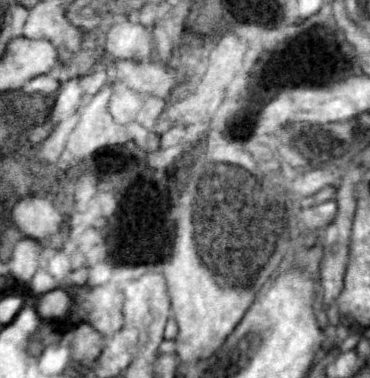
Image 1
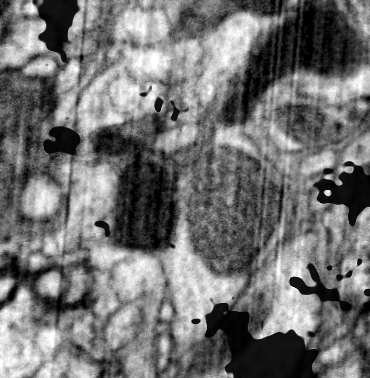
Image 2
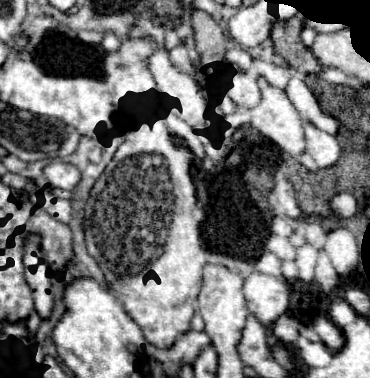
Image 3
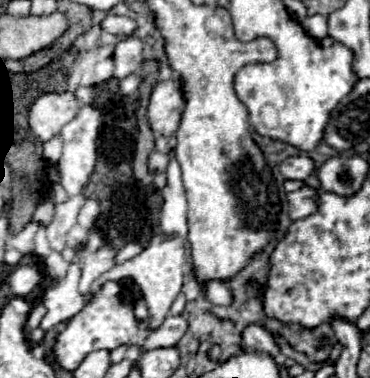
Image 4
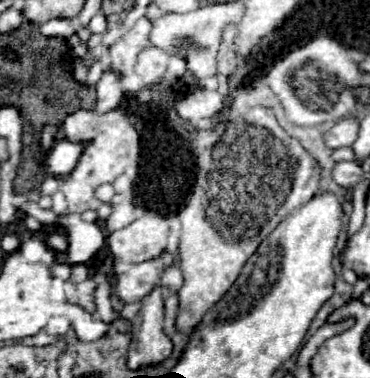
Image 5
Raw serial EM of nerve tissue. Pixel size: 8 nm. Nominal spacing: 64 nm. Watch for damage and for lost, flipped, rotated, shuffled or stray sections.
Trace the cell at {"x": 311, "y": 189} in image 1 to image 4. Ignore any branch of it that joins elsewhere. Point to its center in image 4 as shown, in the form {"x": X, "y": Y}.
{"x": 299, "y": 168}

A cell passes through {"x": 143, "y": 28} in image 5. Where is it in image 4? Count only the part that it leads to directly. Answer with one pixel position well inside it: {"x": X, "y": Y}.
{"x": 79, "y": 136}

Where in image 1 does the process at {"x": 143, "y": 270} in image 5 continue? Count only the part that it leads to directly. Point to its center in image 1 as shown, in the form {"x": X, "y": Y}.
{"x": 121, "y": 350}

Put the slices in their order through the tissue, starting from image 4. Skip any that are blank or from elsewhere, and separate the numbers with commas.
4, 3, 1, 2, 5

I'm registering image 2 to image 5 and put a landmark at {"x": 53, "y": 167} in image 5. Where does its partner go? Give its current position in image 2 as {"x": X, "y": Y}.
{"x": 40, "y": 210}

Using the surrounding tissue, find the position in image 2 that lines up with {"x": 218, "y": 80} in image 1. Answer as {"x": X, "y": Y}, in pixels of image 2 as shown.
{"x": 217, "y": 63}

